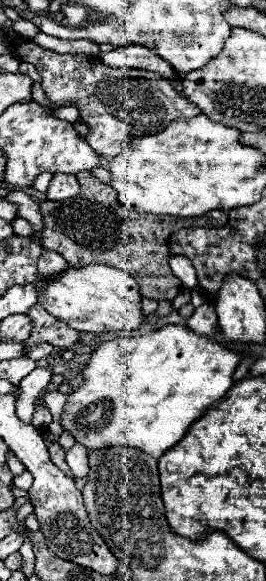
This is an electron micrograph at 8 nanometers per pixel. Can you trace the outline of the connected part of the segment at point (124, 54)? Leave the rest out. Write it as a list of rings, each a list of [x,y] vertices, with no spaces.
[[[125,45],[125,47],[117,47],[105,55],[101,55],[101,61],[105,65],[111,67],[121,67],[121,69],[149,69],[149,71],[157,71],[163,77],[171,79],[175,75],[175,71],[171,69],[171,65],[167,65],[167,61],[163,61],[153,49],[147,49],[143,45]]]

